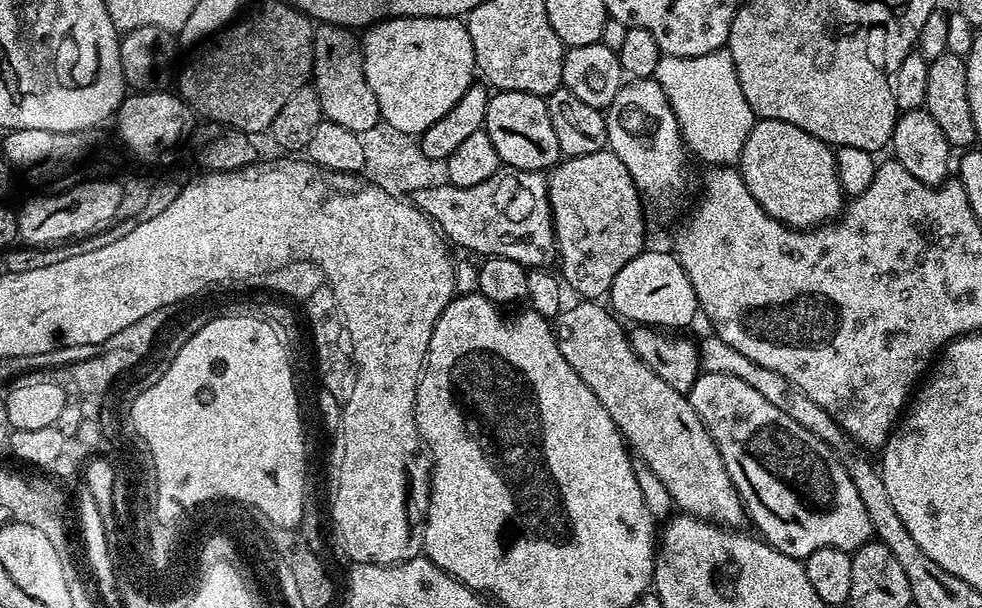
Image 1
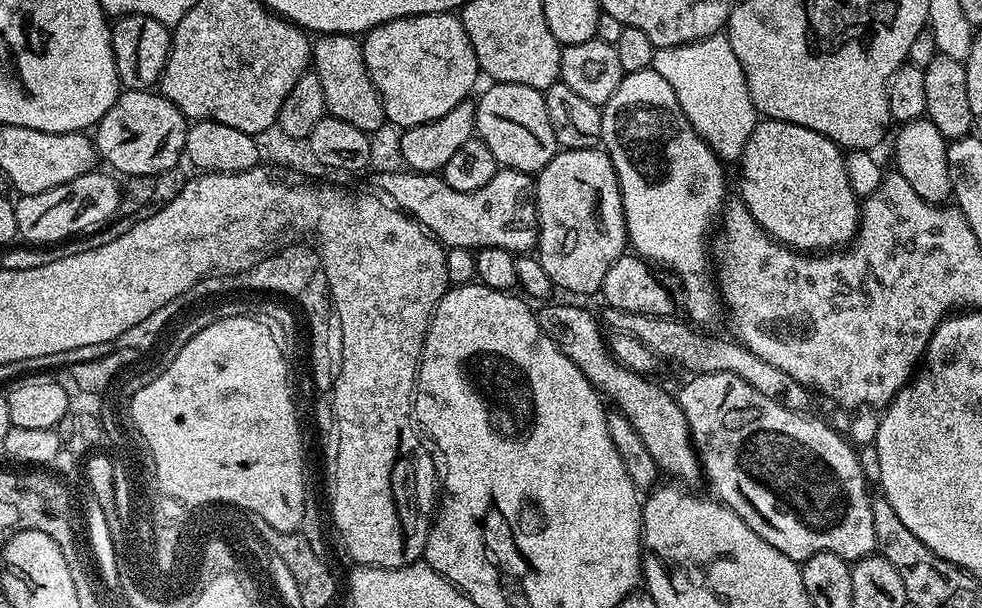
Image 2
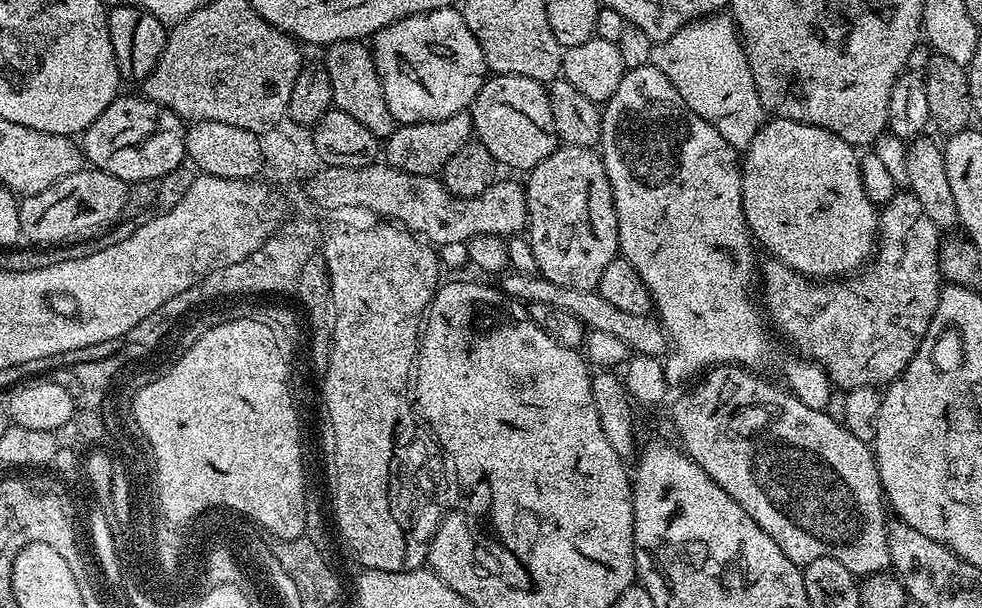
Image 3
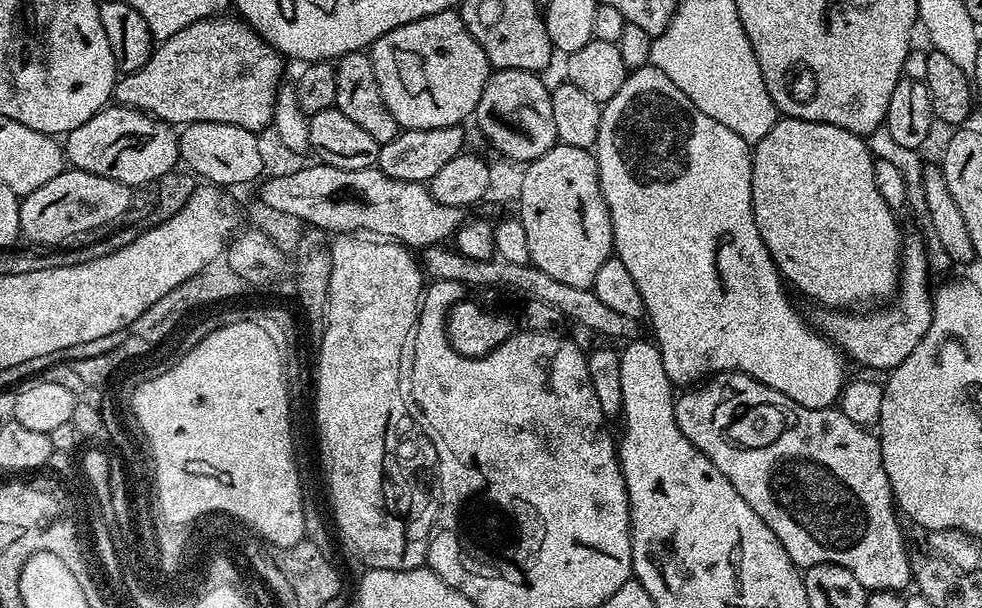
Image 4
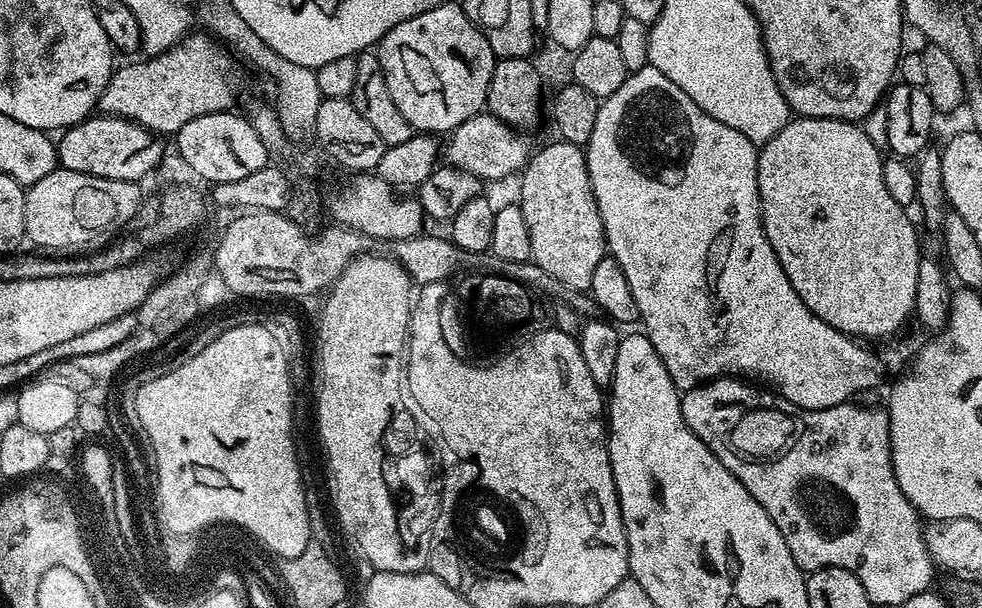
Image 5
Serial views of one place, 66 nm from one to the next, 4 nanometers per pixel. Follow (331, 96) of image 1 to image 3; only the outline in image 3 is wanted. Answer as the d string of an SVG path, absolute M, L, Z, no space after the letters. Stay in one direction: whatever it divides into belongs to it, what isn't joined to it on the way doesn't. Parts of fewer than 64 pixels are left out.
M347 40L327 45L323 52L322 66L326 74L330 74L334 107L342 110L342 114L350 114L350 118L362 122L362 126L366 126L366 130L370 130L376 137L387 138L398 125L390 114L390 106L386 106L382 82L372 61L371 47L359 40Z

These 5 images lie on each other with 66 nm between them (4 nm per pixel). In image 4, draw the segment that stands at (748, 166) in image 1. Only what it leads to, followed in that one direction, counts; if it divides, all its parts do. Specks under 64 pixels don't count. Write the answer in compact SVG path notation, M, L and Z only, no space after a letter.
M793 116L777 119L776 125L768 131L766 138L762 138L752 148L752 205L754 222L758 222L758 234L762 234L762 242L766 250L770 250L776 269L785 281L793 289L796 287L802 295L824 304L820 306L828 310L856 310L861 306L879 305L895 297L900 282L900 224L896 221L897 213L890 206L886 206L886 198L878 194L878 182L874 182L874 157L865 137L855 136L850 134L850 130L842 130L842 126L830 126L826 122L806 122Z

